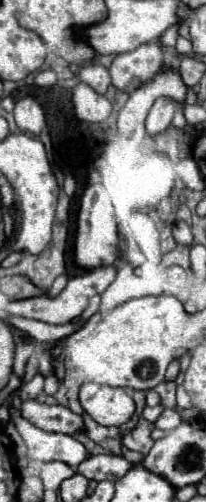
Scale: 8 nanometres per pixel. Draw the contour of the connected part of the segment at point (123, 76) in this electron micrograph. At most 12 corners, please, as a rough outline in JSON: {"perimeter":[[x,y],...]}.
{"perimeter":[[156,42],[118,54],[112,84],[130,94],[164,66]]}

